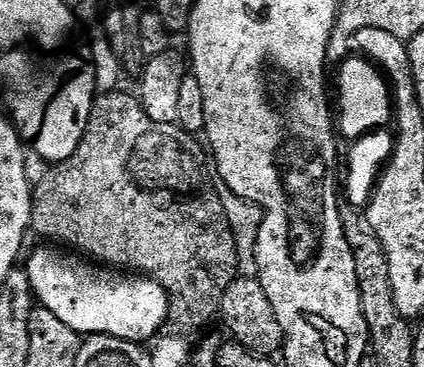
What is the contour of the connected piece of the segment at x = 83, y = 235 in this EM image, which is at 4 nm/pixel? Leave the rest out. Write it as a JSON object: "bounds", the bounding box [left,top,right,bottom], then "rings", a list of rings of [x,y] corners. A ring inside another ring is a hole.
{"bounds":[30,91,260,329],"rings":[[[113,91],[100,93],[92,102],[88,130],[74,155],[70,159],[53,164],[52,169],[39,182],[35,182],[32,190],[32,224],[30,226],[33,234],[45,237],[45,242],[55,243],[57,246],[68,245],[77,254],[88,259],[95,259],[108,267],[115,267],[120,271],[135,271],[137,274],[151,277],[168,292],[168,311],[173,322],[177,321],[184,329],[200,329],[208,325],[212,320],[217,320],[222,295],[226,295],[226,287],[230,287],[232,281],[246,279],[247,273],[252,273],[252,259],[256,256],[256,248],[252,245],[252,237],[258,239],[256,229],[256,210],[260,207],[250,201],[243,201],[230,187],[226,187],[222,175],[218,171],[215,160],[206,152],[205,146],[199,145],[197,138],[180,128],[179,124],[163,125],[154,123],[150,115],[146,115],[144,106],[140,103],[139,96],[128,93]]]}

